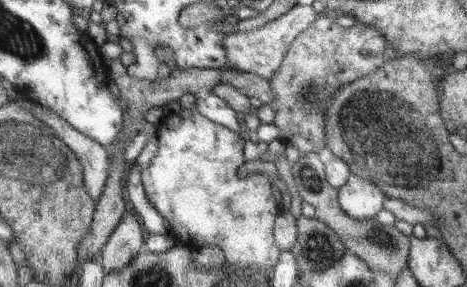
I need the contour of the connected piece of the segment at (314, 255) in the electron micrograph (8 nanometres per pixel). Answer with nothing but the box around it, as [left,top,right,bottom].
[289,215,346,271]

